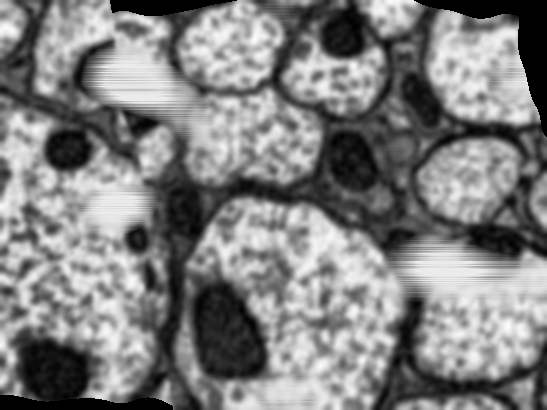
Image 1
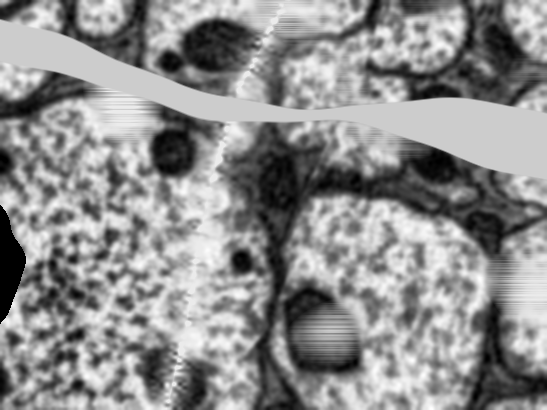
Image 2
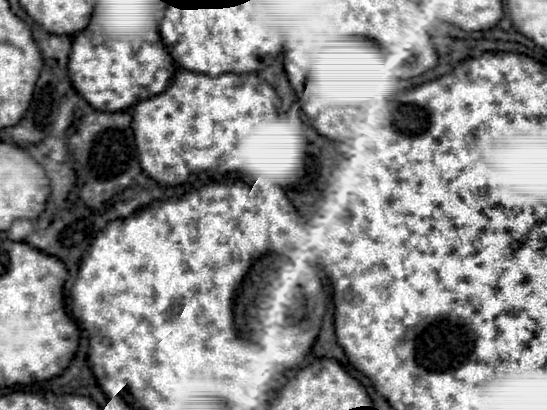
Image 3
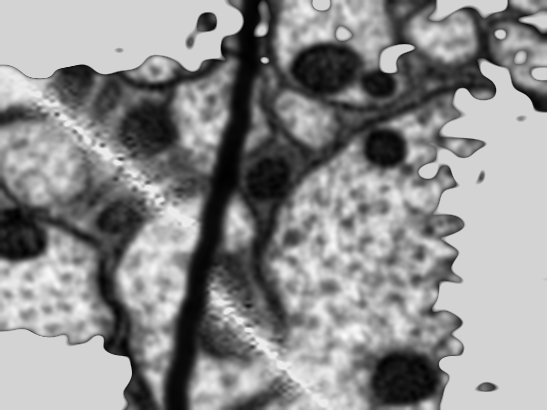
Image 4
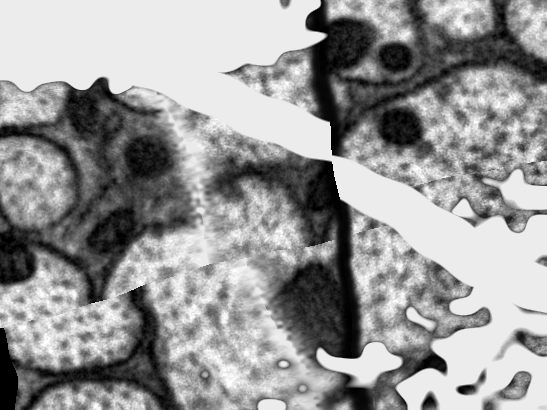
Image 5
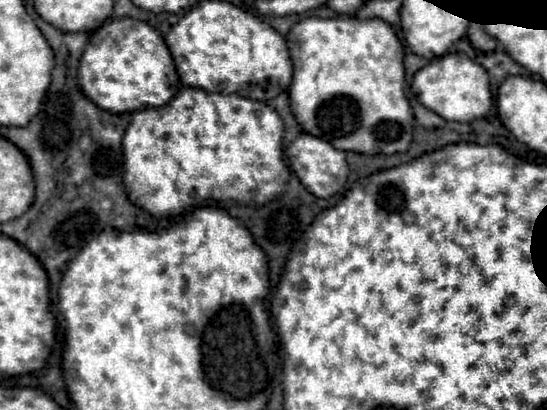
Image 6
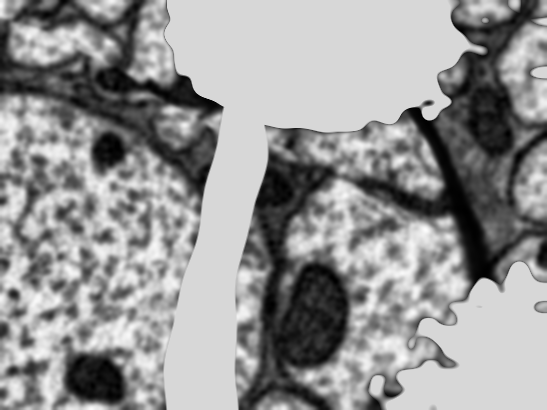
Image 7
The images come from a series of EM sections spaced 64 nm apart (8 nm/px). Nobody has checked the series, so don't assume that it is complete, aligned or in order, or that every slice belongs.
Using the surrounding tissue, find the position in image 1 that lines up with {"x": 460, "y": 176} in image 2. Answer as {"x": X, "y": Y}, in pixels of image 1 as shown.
{"x": 383, "y": 181}

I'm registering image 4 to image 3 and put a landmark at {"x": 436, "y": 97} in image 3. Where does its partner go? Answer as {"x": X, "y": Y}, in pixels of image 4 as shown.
{"x": 410, "y": 125}

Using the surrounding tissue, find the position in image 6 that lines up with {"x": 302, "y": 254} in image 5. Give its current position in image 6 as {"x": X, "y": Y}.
{"x": 225, "y": 288}

